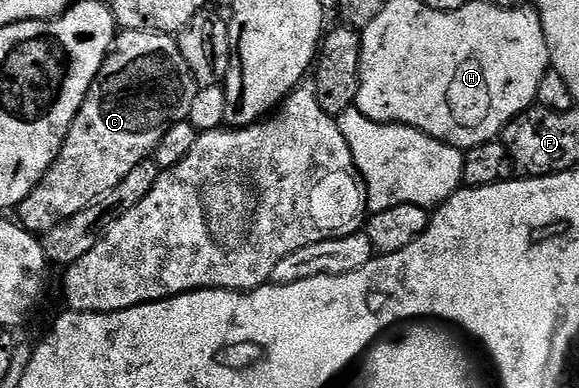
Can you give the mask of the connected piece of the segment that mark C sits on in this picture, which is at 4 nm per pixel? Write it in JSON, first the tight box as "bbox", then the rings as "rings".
{"bbox":[18,31,197,234],"rings":[[[121,31],[82,102],[72,129],[66,134],[62,150],[36,189],[21,202],[18,209],[20,227],[33,234],[49,232],[54,230],[54,226],[66,222],[66,218],[74,218],[74,214],[86,210],[86,206],[110,194],[110,190],[125,180],[130,170],[138,166],[138,162],[149,159],[155,153],[169,124],[188,119],[197,91],[194,74],[188,70],[179,43],[171,35],[163,32]]]}

